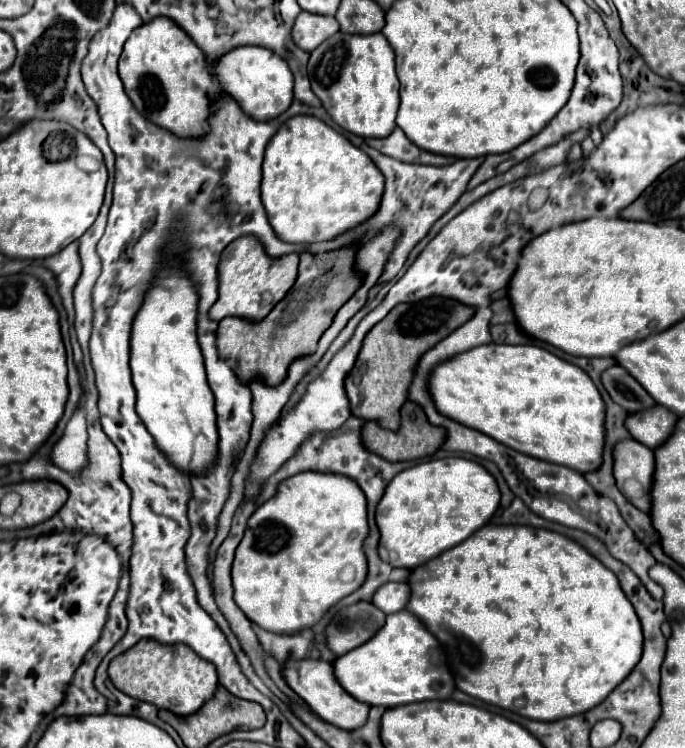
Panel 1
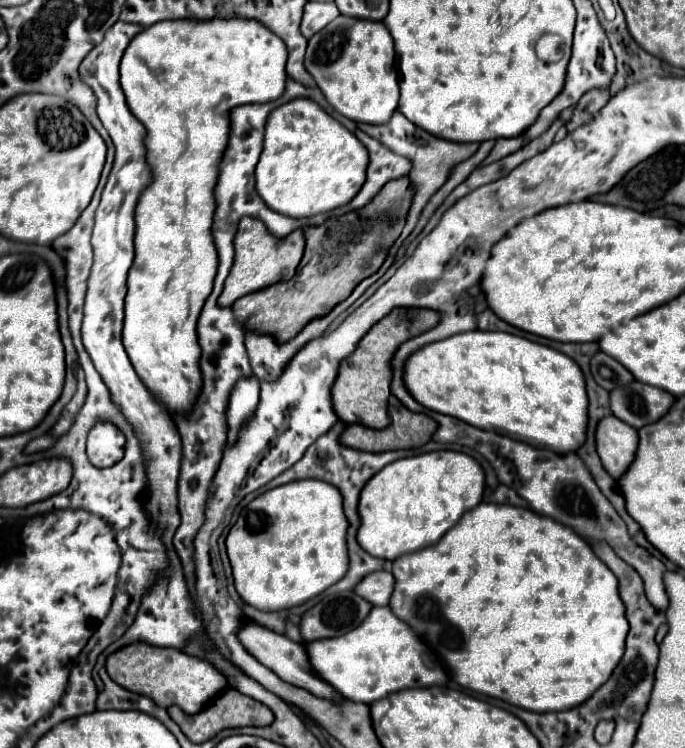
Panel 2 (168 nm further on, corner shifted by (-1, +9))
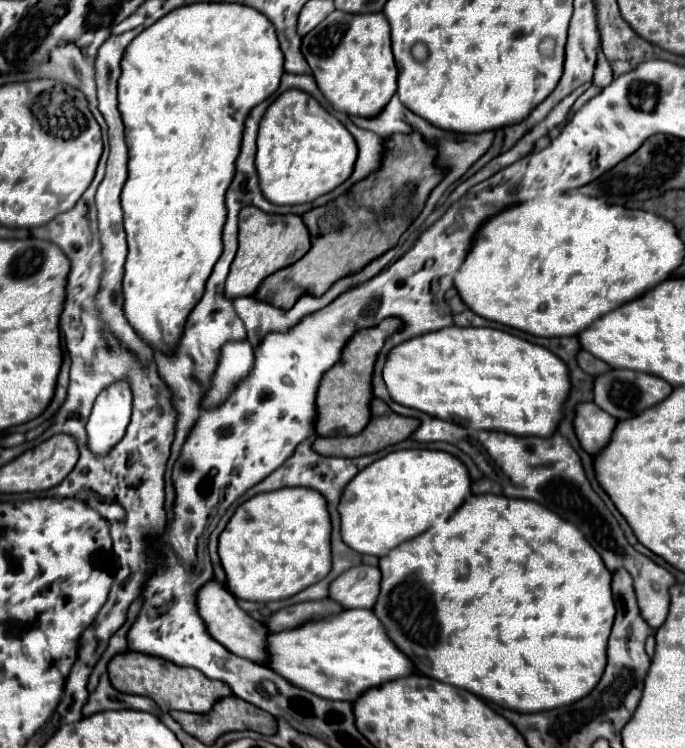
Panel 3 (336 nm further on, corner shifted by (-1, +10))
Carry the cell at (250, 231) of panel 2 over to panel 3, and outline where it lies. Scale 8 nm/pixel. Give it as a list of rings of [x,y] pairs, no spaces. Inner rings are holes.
[[[244,207],[240,211],[238,253],[226,279],[226,297],[254,295],[260,283],[274,271],[296,263],[310,249],[310,235],[302,217],[298,215],[270,215],[258,207]]]

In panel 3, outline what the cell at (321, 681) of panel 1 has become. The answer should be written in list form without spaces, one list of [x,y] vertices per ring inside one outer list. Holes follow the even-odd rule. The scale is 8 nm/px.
[[[216,579],[208,581],[206,585],[202,585],[196,593],[196,607],[198,613],[206,625],[206,631],[212,639],[216,639],[220,645],[224,645],[228,651],[232,651],[238,657],[250,659],[250,661],[258,661],[258,663],[266,663],[266,649],[264,649],[264,641],[268,635],[268,629],[260,623],[254,621],[246,611],[242,611],[236,603],[236,597],[222,587]]]

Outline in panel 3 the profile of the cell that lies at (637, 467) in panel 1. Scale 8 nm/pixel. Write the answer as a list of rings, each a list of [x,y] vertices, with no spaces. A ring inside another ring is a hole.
[[[578,403],[574,409],[574,431],[582,449],[590,455],[600,451],[612,437],[616,419],[604,413],[596,403]]]

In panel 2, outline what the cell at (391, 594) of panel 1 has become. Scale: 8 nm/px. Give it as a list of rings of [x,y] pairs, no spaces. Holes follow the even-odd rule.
[[[386,570],[368,574],[354,588],[356,594],[360,594],[362,598],[368,598],[368,602],[372,602],[374,606],[388,606],[392,590],[394,590],[394,576],[392,576],[392,572],[386,572]]]

